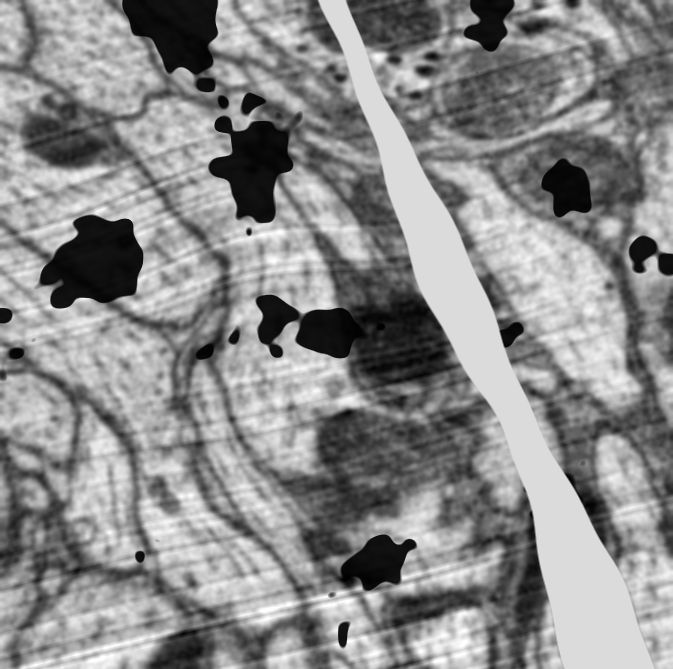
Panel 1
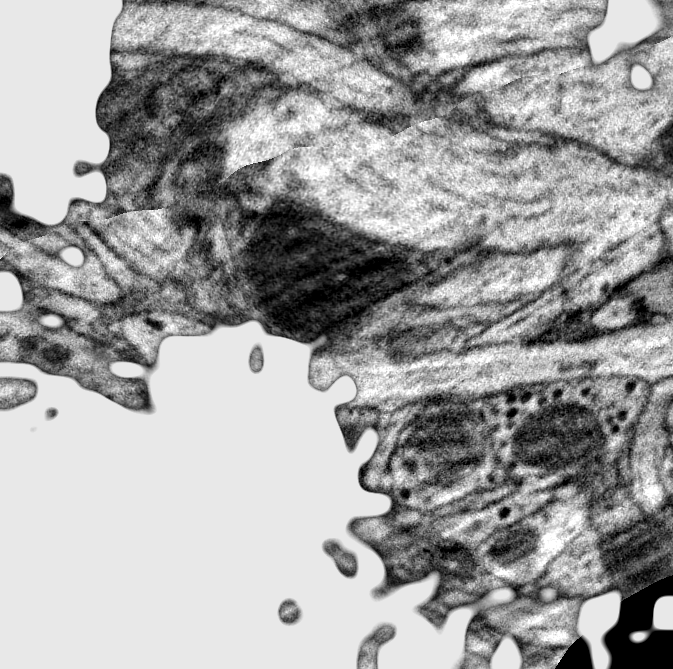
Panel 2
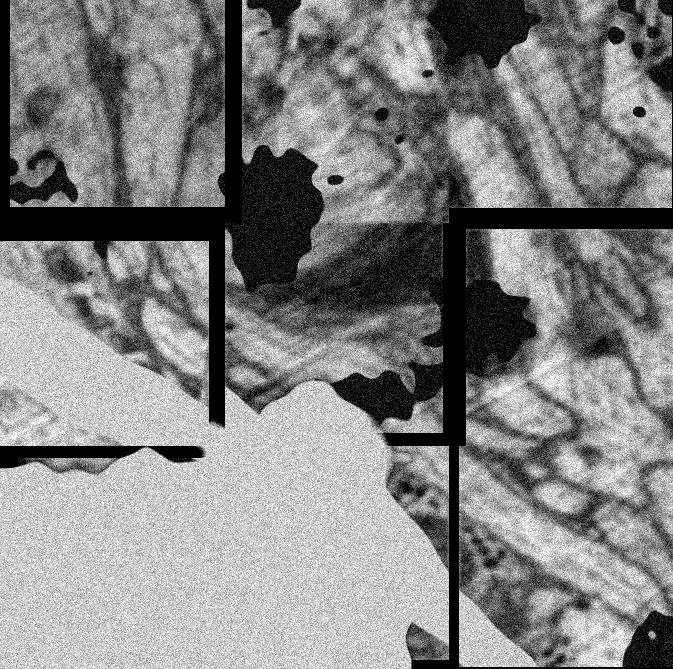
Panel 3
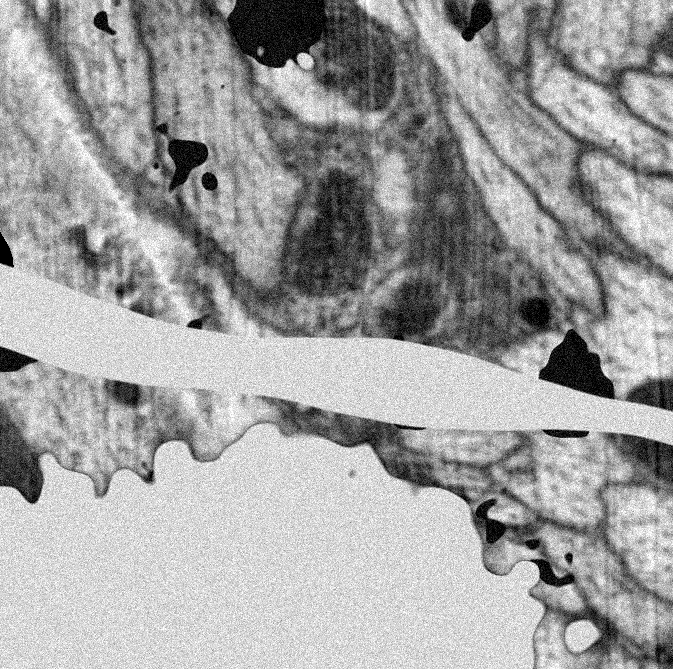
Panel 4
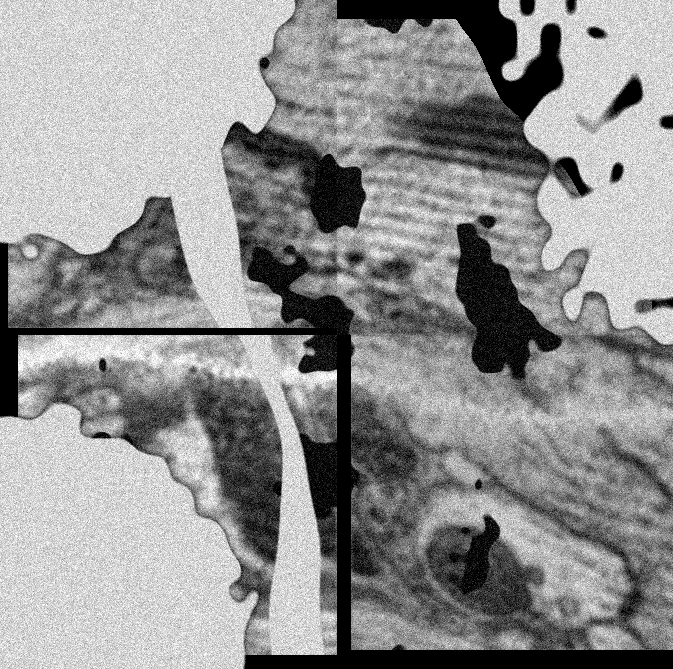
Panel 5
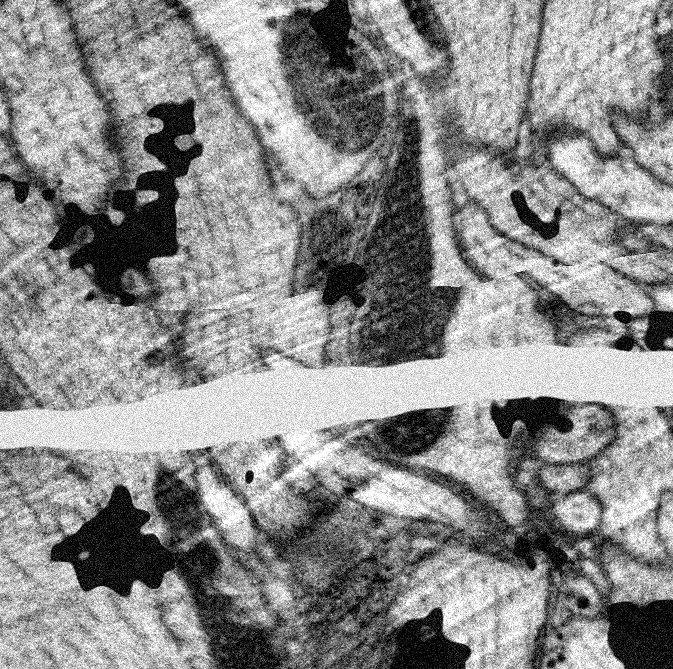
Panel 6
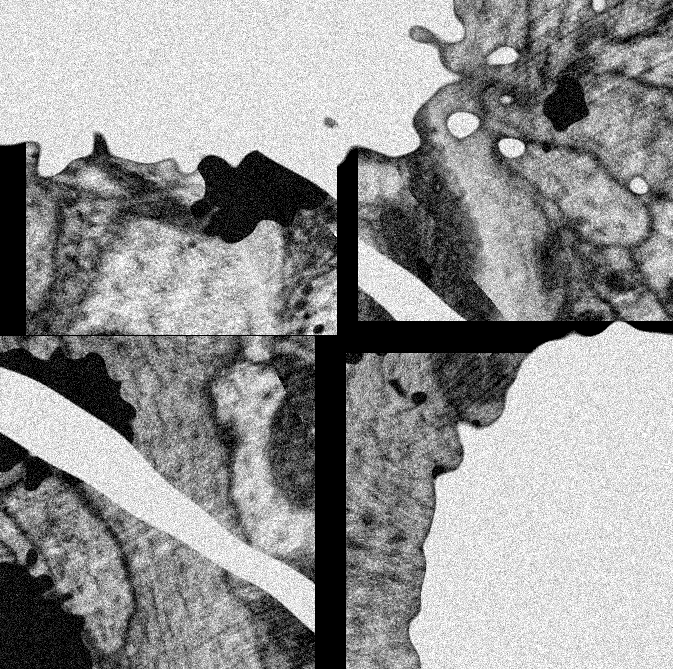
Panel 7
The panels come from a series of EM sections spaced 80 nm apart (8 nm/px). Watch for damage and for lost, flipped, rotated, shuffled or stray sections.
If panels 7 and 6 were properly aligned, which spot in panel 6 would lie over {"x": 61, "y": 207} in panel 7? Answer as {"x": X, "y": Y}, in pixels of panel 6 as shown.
{"x": 363, "y": 521}

